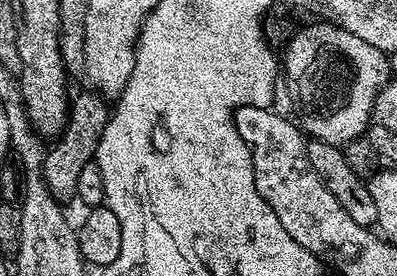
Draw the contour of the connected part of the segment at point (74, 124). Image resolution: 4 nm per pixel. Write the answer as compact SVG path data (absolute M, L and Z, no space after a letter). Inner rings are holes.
M99 93L80 94L71 99L68 107L68 121L64 123L64 129L55 139L56 147L49 149L45 156L44 178L46 188L61 204L67 204L76 198L78 188L78 176L82 168L86 168L88 162L95 159L98 152L98 144L102 140L102 132L106 132L106 124L110 117L110 106Z

